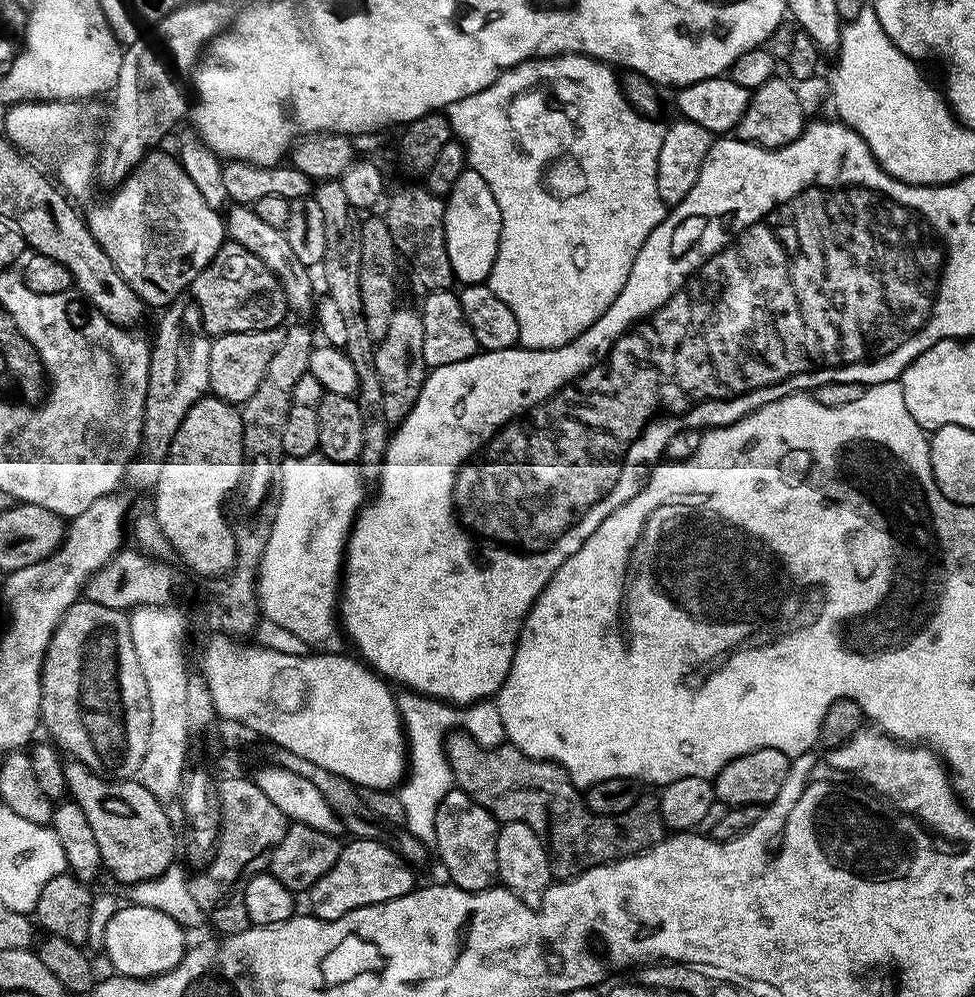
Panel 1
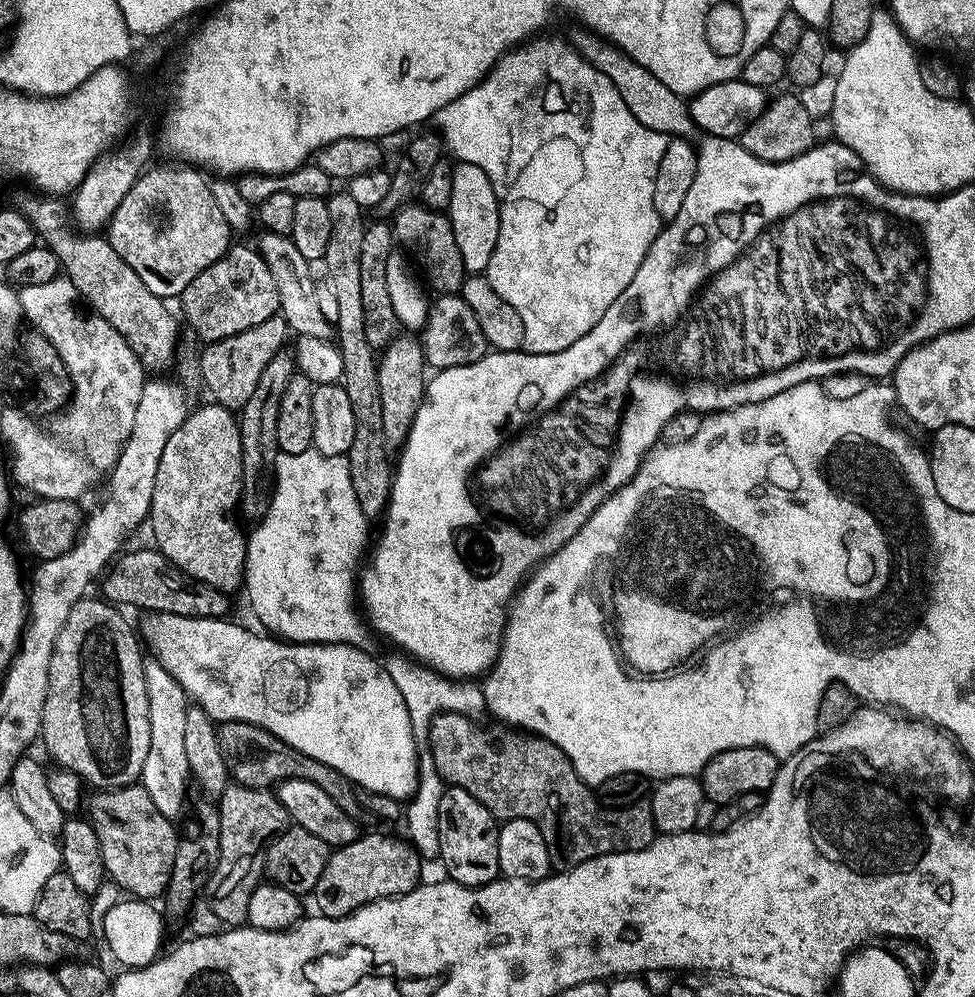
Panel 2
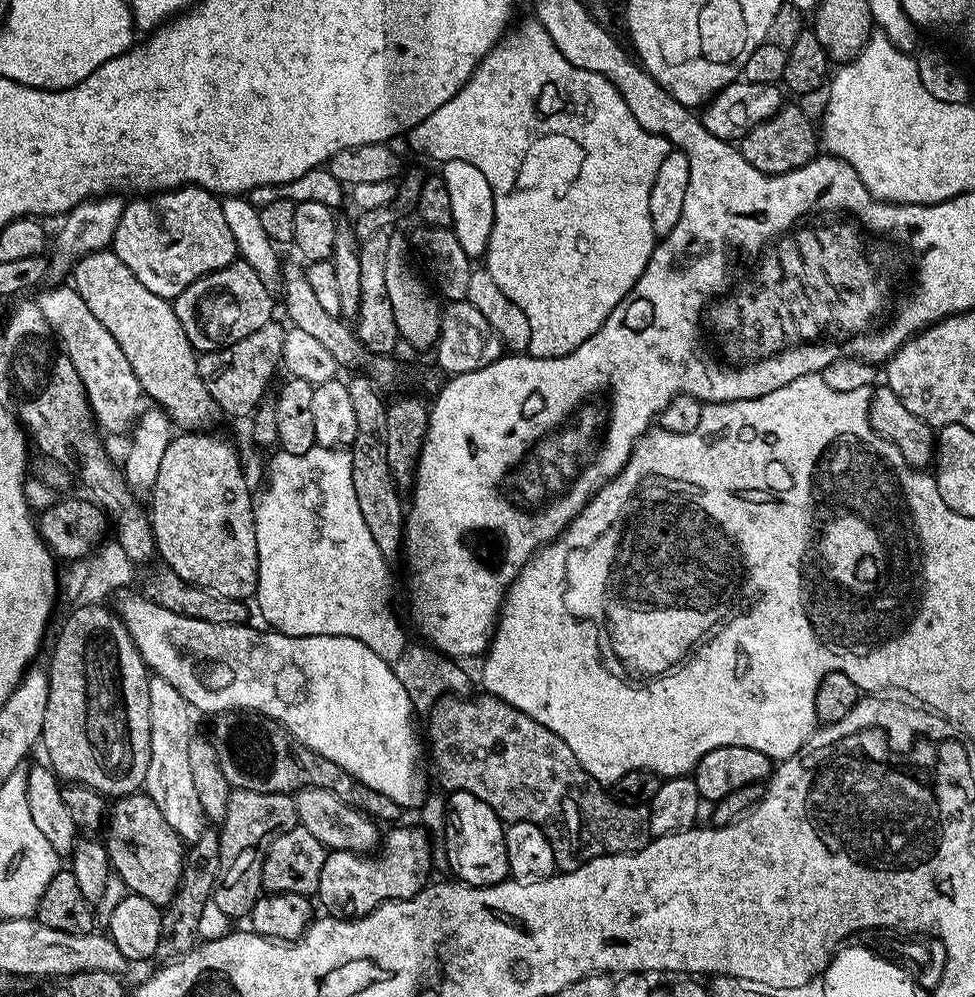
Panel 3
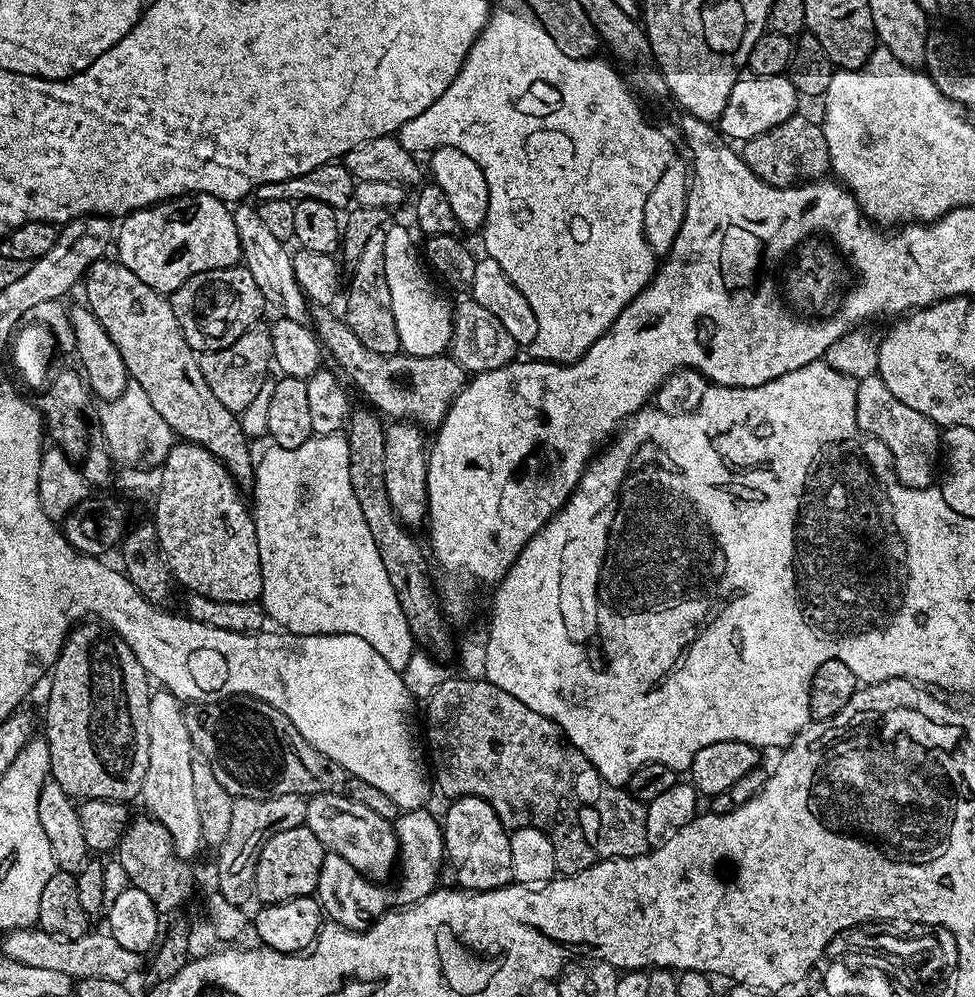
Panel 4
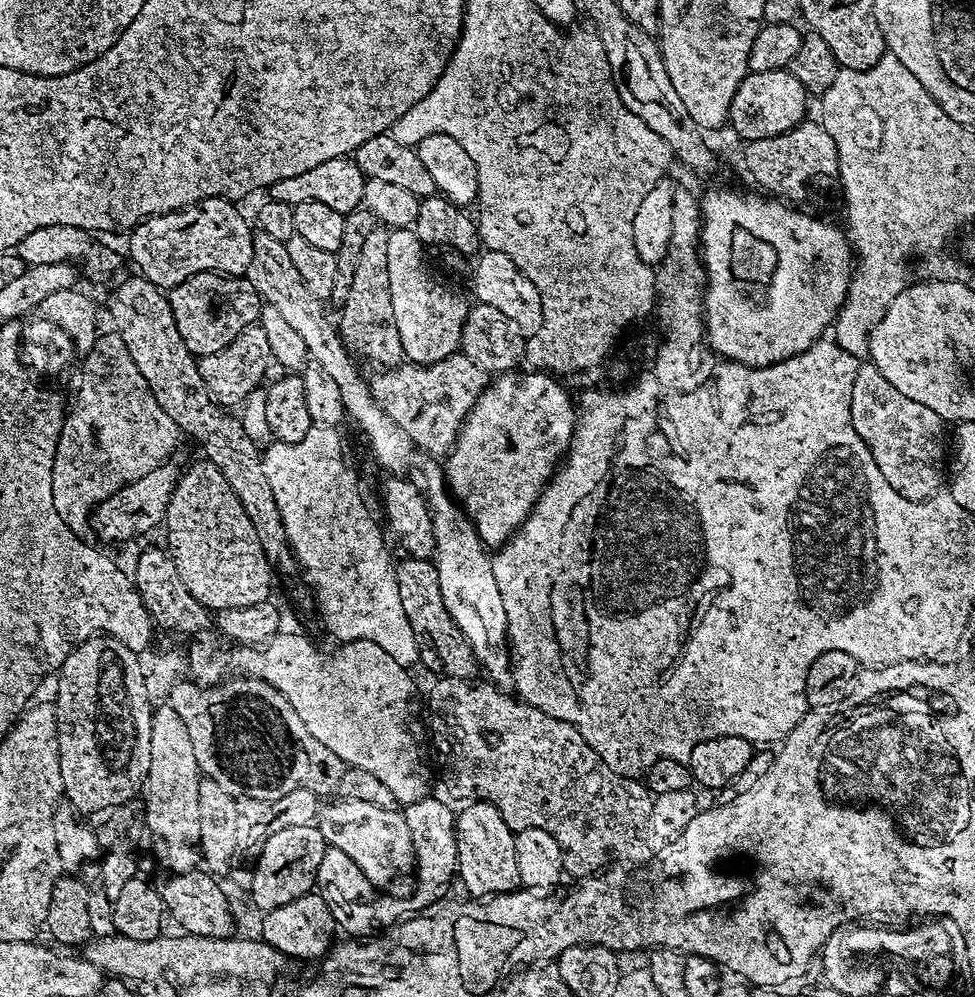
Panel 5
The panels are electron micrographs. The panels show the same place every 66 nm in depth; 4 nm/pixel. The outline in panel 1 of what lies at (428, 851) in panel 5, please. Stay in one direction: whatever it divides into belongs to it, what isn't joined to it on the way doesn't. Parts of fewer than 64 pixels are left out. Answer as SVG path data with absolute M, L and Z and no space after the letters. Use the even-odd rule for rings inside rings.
M352 838L347 841L349 844L345 843L341 847L338 862L334 862L334 866L330 866L330 870L326 870L326 874L322 874L322 878L318 878L318 882L314 882L314 886L306 893L308 904L312 907L309 908L311 915L317 916L320 920L337 920L359 908L390 902L412 891L414 887L413 865L409 864L395 847L387 848L382 841L383 839L380 838L370 840Z

